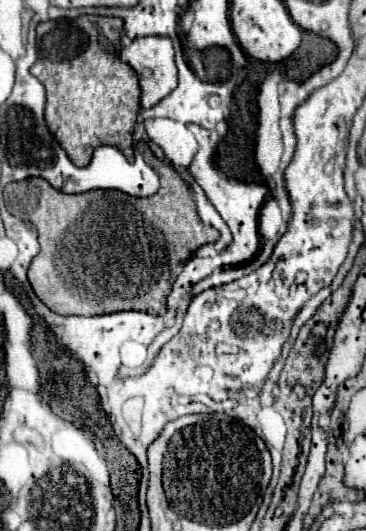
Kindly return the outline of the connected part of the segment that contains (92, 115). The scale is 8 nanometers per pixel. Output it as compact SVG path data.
M79 16L73 20L49 20L37 24L37 48L39 56L37 62L31 66L31 74L45 86L47 90L47 104L45 104L45 122L67 152L75 166L87 166L93 150L97 146L109 144L117 146L127 160L133 160L133 126L139 114L139 80L135 70L121 62L121 18L107 18L107 16Z

